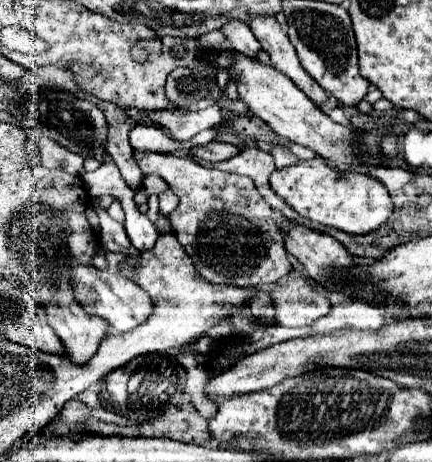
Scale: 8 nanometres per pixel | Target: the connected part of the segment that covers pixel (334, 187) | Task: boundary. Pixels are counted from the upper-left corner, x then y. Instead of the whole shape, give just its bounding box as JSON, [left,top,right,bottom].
[269,159,393,235]

